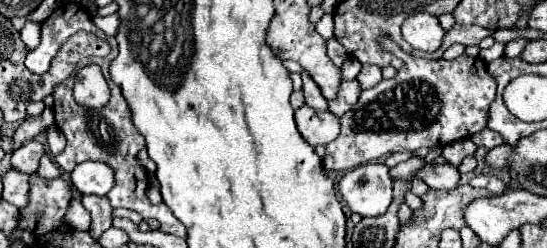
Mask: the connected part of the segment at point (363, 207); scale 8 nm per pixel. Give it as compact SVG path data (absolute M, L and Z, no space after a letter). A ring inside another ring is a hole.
M366 163L340 181L342 199L352 213L362 217L378 217L392 203L392 177L384 163Z

